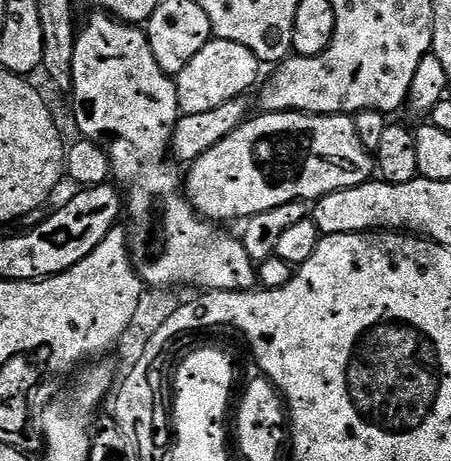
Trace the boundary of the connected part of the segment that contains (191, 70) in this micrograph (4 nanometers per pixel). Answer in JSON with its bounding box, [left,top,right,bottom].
[174,38,262,115]

